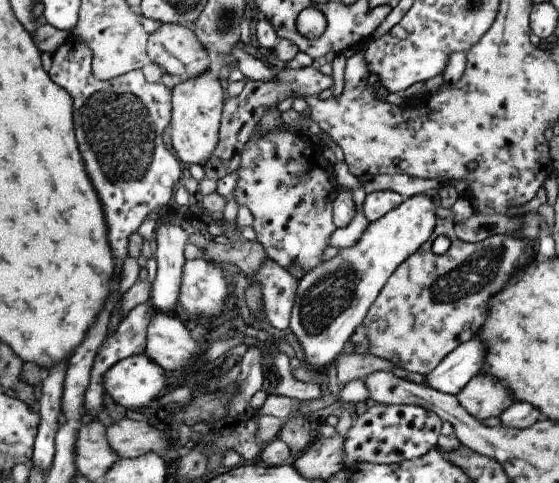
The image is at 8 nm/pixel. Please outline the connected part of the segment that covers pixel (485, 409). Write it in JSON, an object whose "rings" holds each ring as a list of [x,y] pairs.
{"rings":[[[481,373],[468,381],[456,396],[469,415],[478,420],[500,416],[514,402],[502,383]]]}

